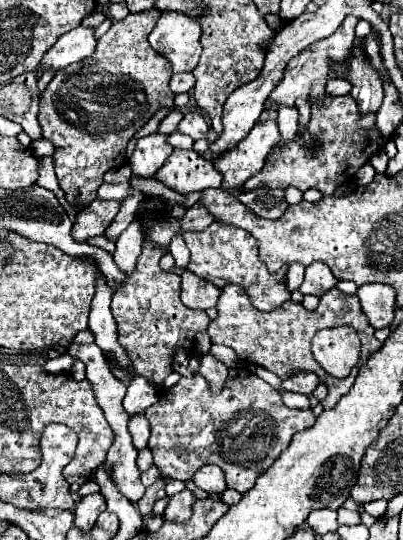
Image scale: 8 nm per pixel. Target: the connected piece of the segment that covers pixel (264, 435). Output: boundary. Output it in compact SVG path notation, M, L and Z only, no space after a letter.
M229 369L227 381L223 385L223 391L219 395L213 395L209 389L209 383L205 377L199 373L191 377L181 377L173 389L167 389L167 393L161 393L159 401L151 405L145 411L149 423L151 423L151 439L149 447L155 453L155 467L161 471L163 479L147 487L145 495L141 501L137 501L141 515L147 515L153 511L153 505L157 499L165 497L165 481L167 479L179 479L179 481L189 481L197 473L201 465L215 463L219 465L225 475L227 475L227 487L239 491L241 495L247 493L259 475L263 475L277 459L279 455L287 449L291 443L293 435L311 427L315 423L315 415L311 409L289 409L281 395L263 379L259 379L255 373L247 369Z

